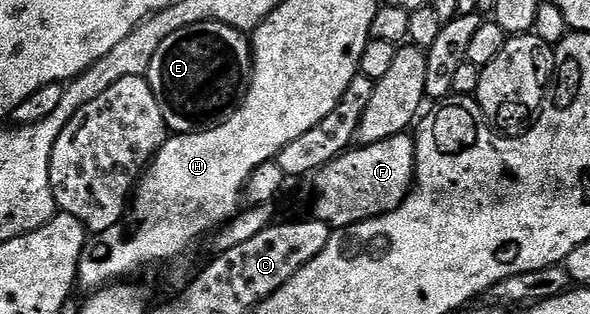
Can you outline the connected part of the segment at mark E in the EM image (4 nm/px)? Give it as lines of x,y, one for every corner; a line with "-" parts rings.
199,21
187,25
174,31
174,35
166,35
166,39
158,43
158,51
154,51
148,64
146,80
154,91
154,99
158,99
162,119
169,130
176,135
198,133
219,121
230,119
230,115
234,115
244,102
248,82
252,80
252,42
241,30
221,21

